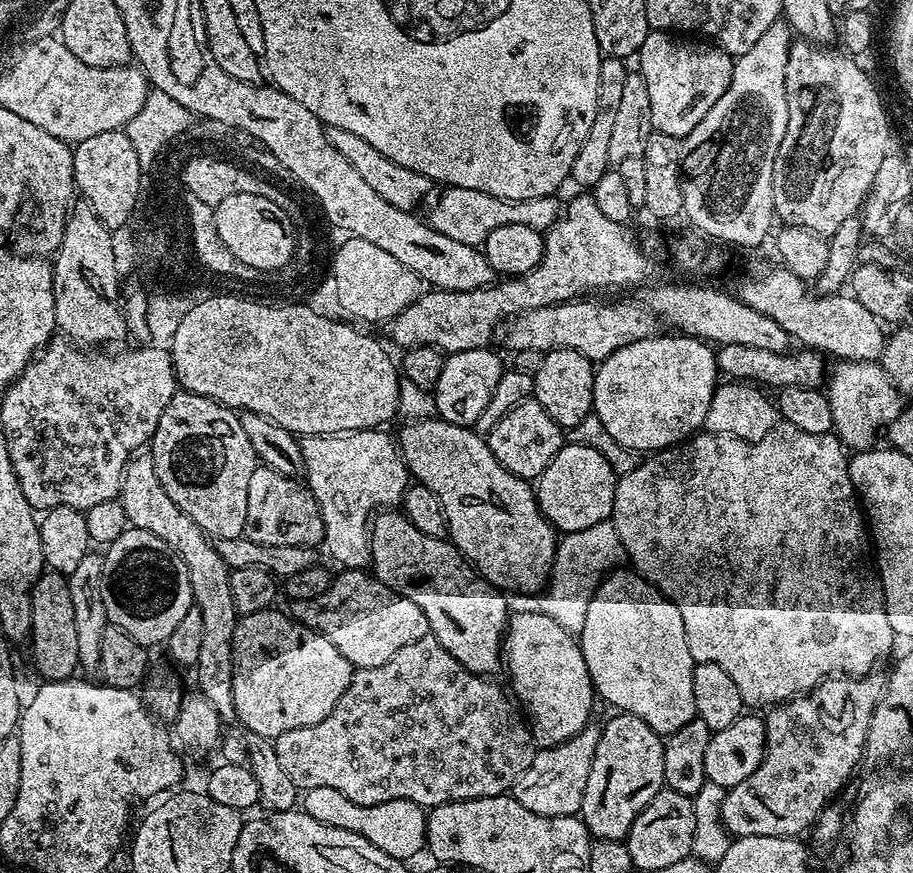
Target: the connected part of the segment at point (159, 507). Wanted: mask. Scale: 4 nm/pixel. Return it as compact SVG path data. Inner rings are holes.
M140 454L128 461L128 469L124 471L124 484L120 488L119 500L124 504L129 525L133 528L150 530L150 534L158 534L166 546L179 556L190 574L192 587L192 603L202 614L202 646L198 649L198 662L194 665L196 684L199 695L205 696L218 710L221 721L236 720L234 710L234 634L238 617L234 606L234 597L230 594L230 569L228 563L221 558L219 549L209 540L192 519L174 502L170 502L170 494L162 490L162 482L158 482L158 474L154 470L151 455Z

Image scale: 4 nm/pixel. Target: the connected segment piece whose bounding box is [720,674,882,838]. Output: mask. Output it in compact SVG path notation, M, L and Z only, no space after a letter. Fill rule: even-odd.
M837 674L825 678L817 688L795 696L784 704L777 704L764 720L766 742L764 758L758 770L750 774L738 786L727 789L724 801L720 807L723 826L733 837L741 836L778 836L781 838L796 838L813 827L819 821L825 808L848 784L852 771L860 764L860 759L866 753L868 731L872 715L879 704L882 695L882 680L876 674L863 676L846 676Z

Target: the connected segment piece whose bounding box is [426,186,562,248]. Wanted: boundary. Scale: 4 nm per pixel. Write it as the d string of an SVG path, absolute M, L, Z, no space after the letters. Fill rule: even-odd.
M448 186L441 192L444 193L436 201L431 201L427 224L438 230L438 234L446 234L446 238L454 238L454 242L462 242L471 248L483 246L486 238L490 238L490 230L498 230L498 226L530 226L541 234L547 233L562 212L562 204L556 201L555 195L530 200L503 200L494 194L469 188Z

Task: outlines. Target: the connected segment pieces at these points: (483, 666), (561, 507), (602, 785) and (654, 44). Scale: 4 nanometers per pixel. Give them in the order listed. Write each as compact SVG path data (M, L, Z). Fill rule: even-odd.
M400 510L377 511L370 524L370 571L390 590L410 598L428 619L430 635L466 670L492 674L502 664L509 597L492 587L448 538L430 538Z
M565 443L558 454L554 454L550 466L546 466L546 470L535 481L536 501L557 533L586 530L586 526L594 526L611 517L617 479L610 462L606 462L598 450Z
M620 712L613 720L602 724L598 746L594 750L594 762L590 766L590 778L586 778L586 794L582 794L582 806L578 813L596 840L624 840L627 837L634 818L638 818L644 807L665 787L663 757L664 740L650 730L642 718Z
M649 31L646 42L642 42L638 53L638 71L640 77L646 82L646 90L650 94L650 118L652 119L652 127L655 131L662 134L670 134L671 136L685 137L690 134L690 130L694 130L694 126L698 126L698 122L702 122L702 118L706 118L706 114L710 110L710 106L714 106L714 102L718 102L718 98L722 98L722 94L726 94L726 90L732 81L733 57L727 52L723 52L721 48L717 48L711 42L696 42L700 44L691 44L691 39L677 38L675 35L667 32Z

